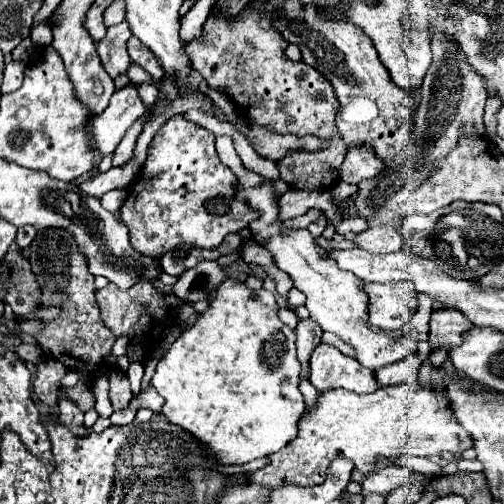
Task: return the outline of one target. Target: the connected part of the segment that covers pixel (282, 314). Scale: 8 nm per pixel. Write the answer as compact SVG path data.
M285 307L279 309L278 317L284 324L288 325L293 330L296 328L299 321L296 313L290 310L290 308Z

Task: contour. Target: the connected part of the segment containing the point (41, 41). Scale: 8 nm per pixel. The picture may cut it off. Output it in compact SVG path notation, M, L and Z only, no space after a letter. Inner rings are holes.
M45 21L32 27L30 38L34 45L50 45L53 41L52 30Z

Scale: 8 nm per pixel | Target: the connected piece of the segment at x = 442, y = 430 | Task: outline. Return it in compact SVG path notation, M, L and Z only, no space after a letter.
M418 381L382 387L374 393L360 395L346 389L334 389L322 393L318 407L306 411L298 423L298 437L288 443L282 451L270 455L272 463L260 471L250 473L250 481L262 487L278 485L320 485L326 479L330 463L338 457L354 461L360 473L370 473L378 455L398 457L404 453L430 457L462 451L474 445L472 435L456 421L450 399L436 395L432 387Z

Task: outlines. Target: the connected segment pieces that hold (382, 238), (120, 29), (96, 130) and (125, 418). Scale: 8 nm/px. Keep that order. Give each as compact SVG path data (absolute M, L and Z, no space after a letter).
M384 225L384 227L374 227L358 233L354 239L354 245L374 255L386 255L402 249L402 237L398 229Z
M122 21L122 23L110 27L106 31L106 37L96 43L100 63L112 79L128 73L128 67L132 61L126 51L126 41L130 39L130 35L132 35L132 31L130 31L128 23Z
M132 83L116 91L106 111L98 115L92 123L94 151L100 157L110 155L126 133L126 129L130 127L130 123L134 123L142 115L142 111L146 111L146 105L140 101L138 91Z
M120 409L120 411L114 411L112 417L110 417L110 423L112 425L130 425L134 421L134 411L132 409Z

